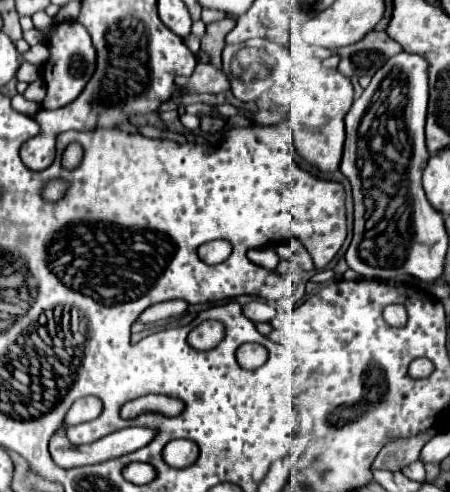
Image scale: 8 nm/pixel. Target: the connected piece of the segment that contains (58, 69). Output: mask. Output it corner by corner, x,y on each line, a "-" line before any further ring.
77,21
59,23
57,31
49,39
47,47
51,51
51,57
41,67
41,73
43,73
43,79
45,79
45,85
47,85
47,95
45,95
41,105
45,109
59,109
59,107
65,107
67,103
75,101
79,91
91,79
91,75
95,71
95,47
91,43
87,29

